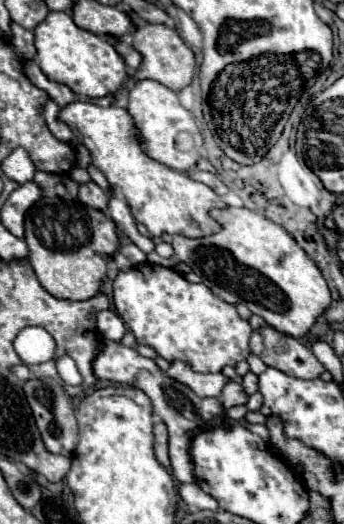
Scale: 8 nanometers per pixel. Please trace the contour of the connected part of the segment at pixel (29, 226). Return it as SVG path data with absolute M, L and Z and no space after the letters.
M44 195L28 209L24 239L30 251L28 259L36 271L40 285L56 299L72 299L72 301L86 301L100 291L100 283L106 275L106 265L108 261L112 261L112 253L118 247L116 227L106 213L90 209L72 199L60 199L58 195Z

